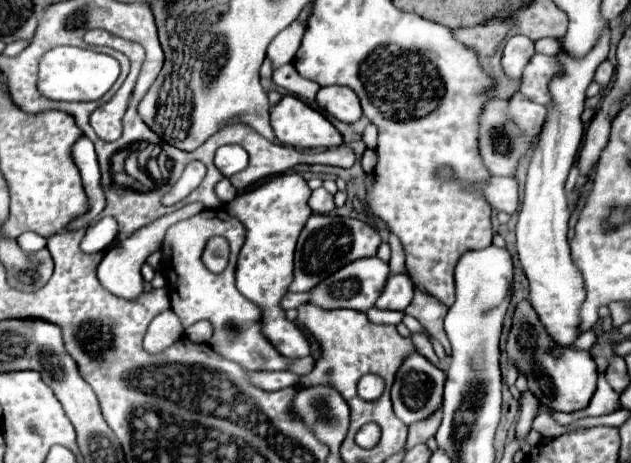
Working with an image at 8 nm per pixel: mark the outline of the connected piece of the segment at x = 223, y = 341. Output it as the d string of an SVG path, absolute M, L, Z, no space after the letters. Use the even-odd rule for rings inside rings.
M202 210L200 214L170 226L166 236L164 236L164 242L162 242L160 272L166 278L172 310L176 312L176 316L180 318L184 328L188 328L190 324L204 320L204 318L210 320L214 326L214 340L220 340L220 346L212 346L212 348L218 354L222 354L224 358L238 362L242 368L246 368L246 370L286 370L290 360L284 358L282 354L278 354L274 350L274 346L260 332L260 322L258 322L260 320L260 308L256 304L252 304L250 300L246 300L238 292L238 288L234 286L234 266L236 266L236 256L238 256L238 250L242 248L242 244L244 244L244 226L236 218L232 218L226 210ZM210 236L224 236L230 242L230 262L222 274L212 274L200 260L202 248Z

